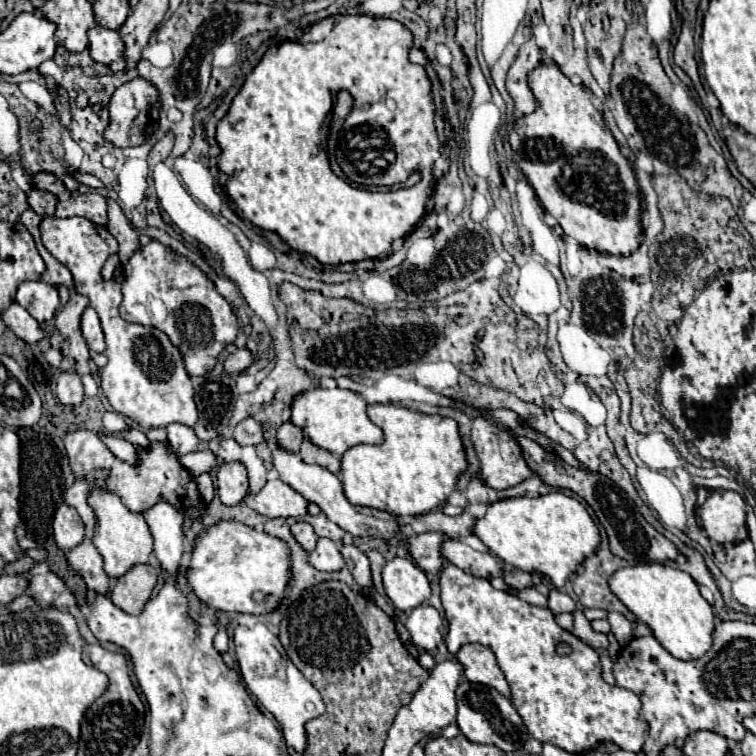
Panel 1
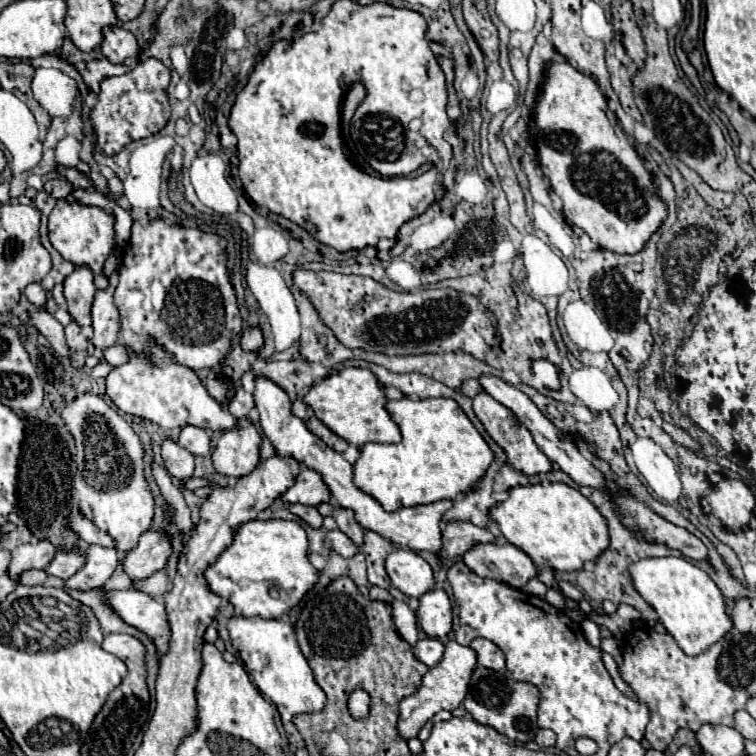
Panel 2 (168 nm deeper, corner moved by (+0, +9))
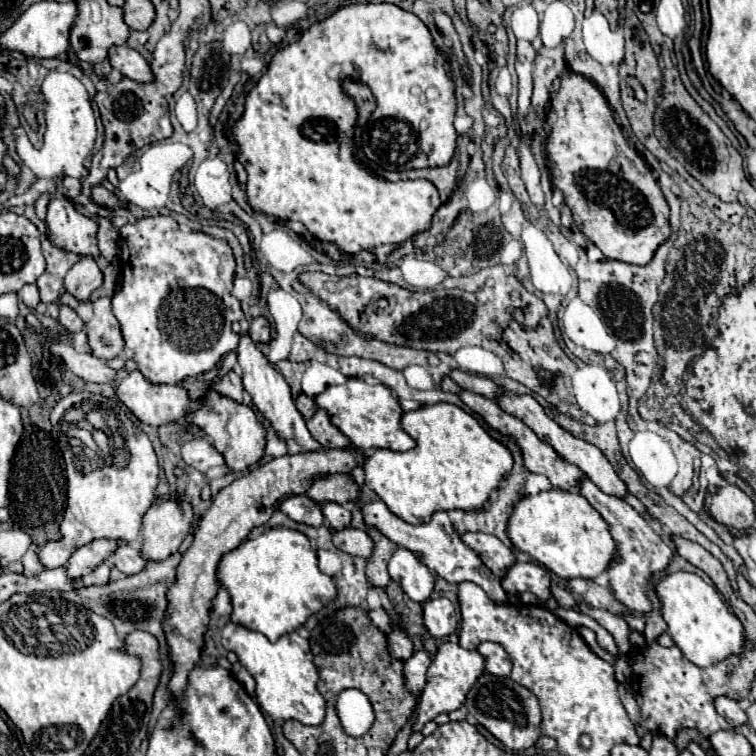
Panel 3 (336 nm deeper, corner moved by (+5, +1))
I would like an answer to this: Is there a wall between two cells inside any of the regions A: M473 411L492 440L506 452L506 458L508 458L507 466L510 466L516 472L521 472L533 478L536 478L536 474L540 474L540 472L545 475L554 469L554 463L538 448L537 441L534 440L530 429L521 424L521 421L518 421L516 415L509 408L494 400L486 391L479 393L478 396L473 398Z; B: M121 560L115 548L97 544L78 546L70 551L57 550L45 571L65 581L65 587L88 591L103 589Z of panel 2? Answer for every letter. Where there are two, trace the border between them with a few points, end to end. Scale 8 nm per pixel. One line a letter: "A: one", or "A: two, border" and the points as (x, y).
A: one
B: two, border (86, 546), (83, 563), (72, 575), (64, 580)

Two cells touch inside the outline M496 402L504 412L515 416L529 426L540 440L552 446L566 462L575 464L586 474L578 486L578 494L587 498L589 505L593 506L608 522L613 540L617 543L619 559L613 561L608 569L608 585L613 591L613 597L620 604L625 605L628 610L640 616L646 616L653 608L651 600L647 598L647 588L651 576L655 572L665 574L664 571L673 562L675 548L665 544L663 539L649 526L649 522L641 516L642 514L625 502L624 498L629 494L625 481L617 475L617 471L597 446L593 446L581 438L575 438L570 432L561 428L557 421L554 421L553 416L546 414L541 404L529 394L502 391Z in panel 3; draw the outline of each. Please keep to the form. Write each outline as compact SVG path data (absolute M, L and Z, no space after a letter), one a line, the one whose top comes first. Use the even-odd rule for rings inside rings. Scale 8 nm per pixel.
M502 391L502 394L497 398L496 402L504 412L515 416L525 423L526 426L529 426L529 428L537 434L540 440L543 440L546 444L552 446L552 448L557 451L566 462L578 466L578 468L586 474L588 480L594 482L602 492L609 494L609 496L616 496L616 498L621 499L624 499L625 496L629 494L625 481L621 480L620 476L617 475L617 471L614 470L614 467L609 463L609 460L605 458L603 452L601 452L597 446L593 446L593 444L589 444L589 442L585 442L585 440L581 440L581 438L575 438L570 432L561 428L557 421L554 421L553 416L546 414L541 404L539 404L533 396L530 396L529 394L515 394Z
M588 477L581 480L578 491L578 494L587 498L589 505L593 506L608 522L613 540L617 543L619 559L613 561L608 569L608 585L613 591L613 597L620 604L625 605L628 610L640 616L646 616L653 608L651 600L647 598L647 588L651 576L655 572L665 574L664 571L673 562L675 548L665 544L663 539L649 526L649 522L641 516L642 514L625 502L625 499L605 494L594 482L588 480Z

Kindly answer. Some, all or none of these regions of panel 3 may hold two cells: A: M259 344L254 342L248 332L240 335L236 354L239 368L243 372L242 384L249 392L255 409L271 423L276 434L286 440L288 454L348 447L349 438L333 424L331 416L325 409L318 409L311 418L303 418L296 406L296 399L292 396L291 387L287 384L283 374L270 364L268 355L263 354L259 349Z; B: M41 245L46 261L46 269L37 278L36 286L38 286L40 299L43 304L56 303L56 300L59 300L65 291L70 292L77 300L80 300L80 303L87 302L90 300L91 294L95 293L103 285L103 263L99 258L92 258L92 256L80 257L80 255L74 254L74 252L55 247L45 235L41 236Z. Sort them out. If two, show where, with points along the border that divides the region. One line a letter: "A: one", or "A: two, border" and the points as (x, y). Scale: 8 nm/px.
A: two, border (306, 419), (306, 428), (322, 448)
B: two, border (80, 257), (64, 275), (63, 284), (66, 290)

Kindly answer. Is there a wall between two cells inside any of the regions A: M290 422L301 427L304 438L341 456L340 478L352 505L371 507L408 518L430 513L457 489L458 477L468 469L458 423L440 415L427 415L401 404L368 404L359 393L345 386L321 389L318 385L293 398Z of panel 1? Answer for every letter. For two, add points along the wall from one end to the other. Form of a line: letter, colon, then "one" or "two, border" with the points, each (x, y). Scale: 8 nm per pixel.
A: two, border (369, 404), (367, 416), (381, 430), (383, 440), (378, 444), (356, 444), (341, 456)

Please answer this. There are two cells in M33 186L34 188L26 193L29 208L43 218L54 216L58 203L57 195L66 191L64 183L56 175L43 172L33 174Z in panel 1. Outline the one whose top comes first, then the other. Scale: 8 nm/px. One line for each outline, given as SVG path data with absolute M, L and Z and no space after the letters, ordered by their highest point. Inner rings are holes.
M45 172L33 174L33 186L35 189L48 191L53 193L53 195L60 195L60 193L66 191L66 187L59 177Z
M35 188L26 194L29 208L36 211L38 215L42 215L43 218L55 215L54 210L56 210L56 203L58 203L57 195Z

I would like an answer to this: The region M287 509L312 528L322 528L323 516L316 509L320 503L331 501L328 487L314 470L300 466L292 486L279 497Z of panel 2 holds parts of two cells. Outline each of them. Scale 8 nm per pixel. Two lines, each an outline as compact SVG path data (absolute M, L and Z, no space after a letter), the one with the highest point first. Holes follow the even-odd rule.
M300 466L300 471L297 473L297 477L295 478L292 486L286 490L286 492L282 493L279 497L285 505L289 504L302 504L303 506L319 506L320 503L327 503L331 501L330 492L328 491L328 487L324 484L322 477L314 470L310 468L306 468L305 466Z
M289 504L287 509L295 514L297 518L302 519L312 528L322 528L323 516L319 513L315 506L303 506L302 504Z

